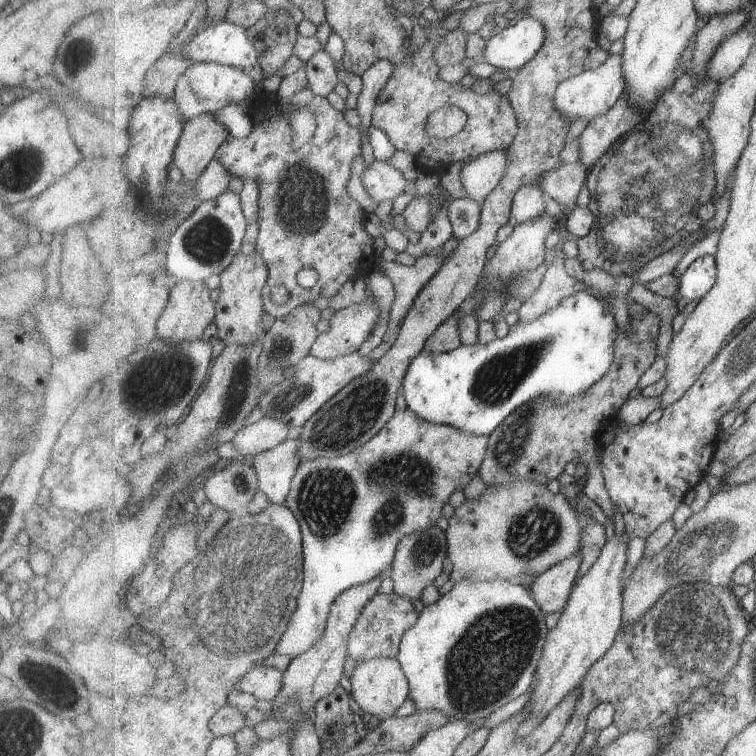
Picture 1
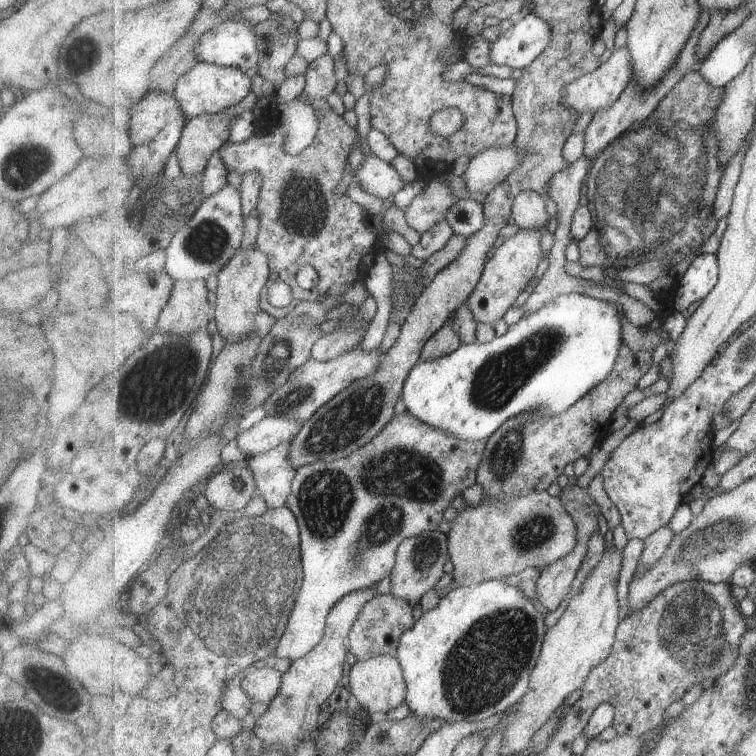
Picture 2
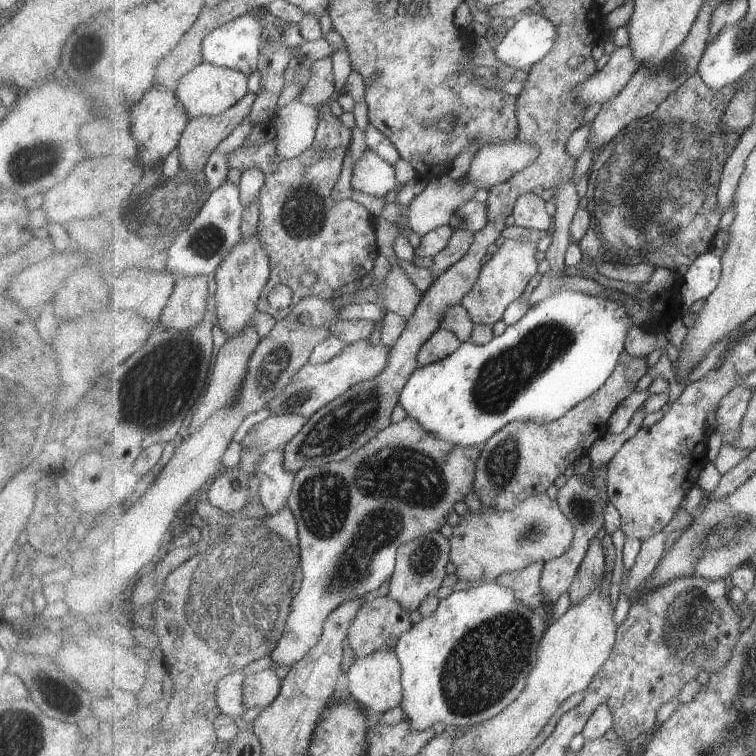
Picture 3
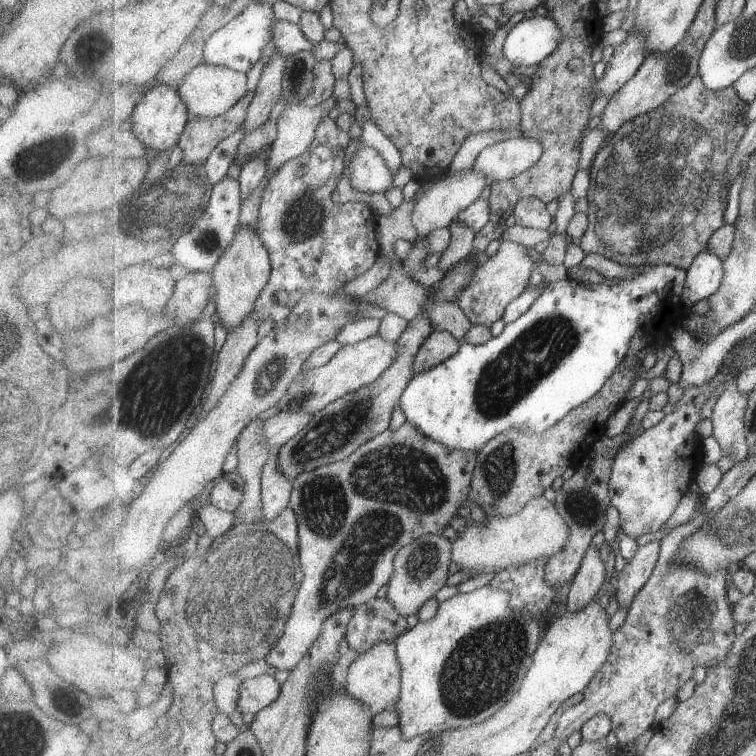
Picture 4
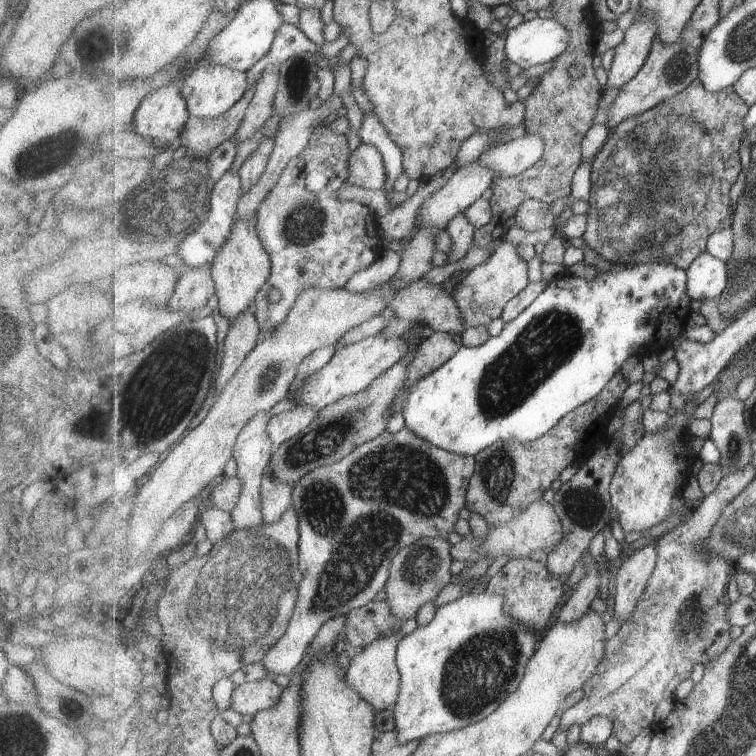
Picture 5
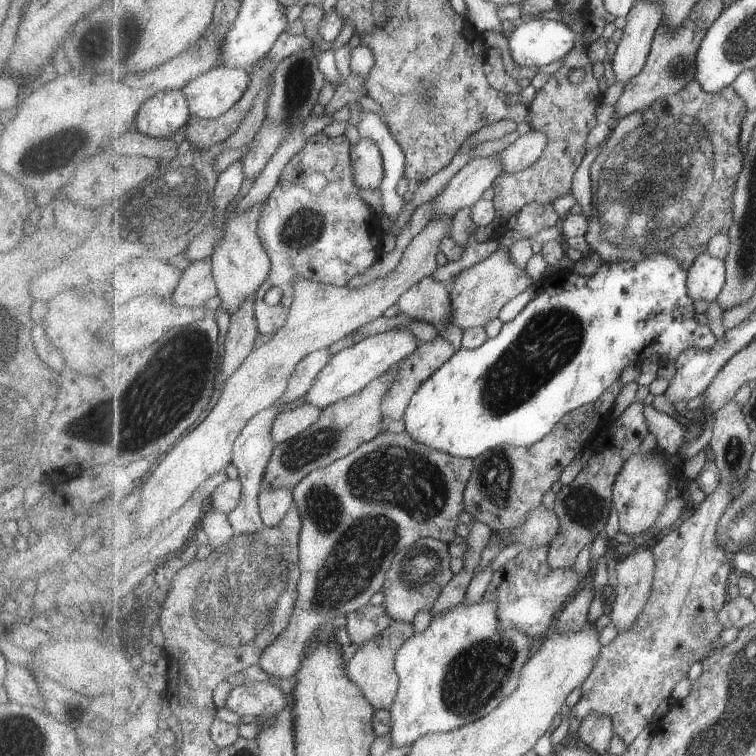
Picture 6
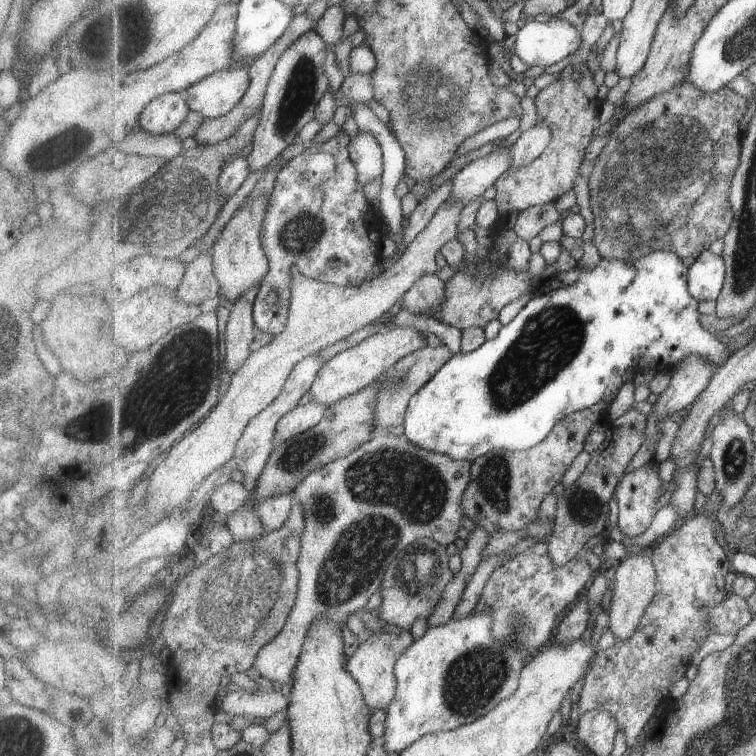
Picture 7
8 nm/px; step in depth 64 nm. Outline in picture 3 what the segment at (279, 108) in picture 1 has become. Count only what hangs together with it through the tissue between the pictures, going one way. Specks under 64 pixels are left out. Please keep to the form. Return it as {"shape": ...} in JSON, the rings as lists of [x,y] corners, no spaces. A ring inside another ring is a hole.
{"shape":[[[326,103],[319,105],[320,128],[316,134],[315,142],[301,156],[281,160],[278,157],[278,138],[266,142],[258,147],[243,146],[234,149],[230,155],[230,167],[245,172],[248,168],[259,167],[266,174],[266,183],[260,190],[260,221],[257,236],[270,256],[272,275],[267,283],[265,292],[259,297],[258,310],[269,313],[278,321],[284,319],[291,311],[287,309],[272,309],[269,304],[269,294],[279,284],[284,284],[293,292],[291,306],[301,302],[302,298],[317,296],[321,298],[334,298],[339,296],[339,290],[349,283],[369,275],[375,268],[376,258],[381,254],[377,248],[377,232],[375,219],[371,212],[360,203],[352,200],[336,201],[333,197],[334,186],[339,182],[343,170],[343,158],[347,156],[351,144],[351,125],[344,125],[342,120],[331,114],[331,108]],[[312,271],[317,277],[316,282],[310,286],[301,284],[303,272]]]}

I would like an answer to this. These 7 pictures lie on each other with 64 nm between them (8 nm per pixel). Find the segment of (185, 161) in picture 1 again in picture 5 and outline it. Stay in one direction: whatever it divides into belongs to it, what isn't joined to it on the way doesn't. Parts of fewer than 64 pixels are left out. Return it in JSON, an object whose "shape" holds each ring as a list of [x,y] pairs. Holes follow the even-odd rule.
{"shape":[[[253,83],[243,98],[220,117],[204,119],[190,115],[181,134],[181,144],[187,148],[187,152],[197,158],[207,157],[220,144],[233,139],[246,118],[256,90],[257,83]]]}

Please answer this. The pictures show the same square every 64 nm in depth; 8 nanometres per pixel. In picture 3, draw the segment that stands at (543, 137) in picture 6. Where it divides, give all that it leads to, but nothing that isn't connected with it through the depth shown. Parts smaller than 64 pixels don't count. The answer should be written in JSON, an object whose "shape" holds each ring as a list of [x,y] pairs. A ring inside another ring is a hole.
{"shape":[[[519,137],[502,143],[489,143],[472,158],[466,177],[478,188],[490,190],[525,170],[540,154],[540,148]]]}

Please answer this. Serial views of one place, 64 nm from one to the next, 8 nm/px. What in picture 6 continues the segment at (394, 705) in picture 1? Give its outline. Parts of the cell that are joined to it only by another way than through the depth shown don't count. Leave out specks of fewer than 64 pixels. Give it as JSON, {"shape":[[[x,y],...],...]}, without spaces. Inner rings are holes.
{"shape":[[[395,621],[381,635],[358,647],[352,659],[346,664],[348,676],[363,689],[367,700],[371,701],[376,710],[390,710],[395,702],[400,687],[400,676],[396,671],[396,656],[401,647],[416,633],[413,624]]]}

